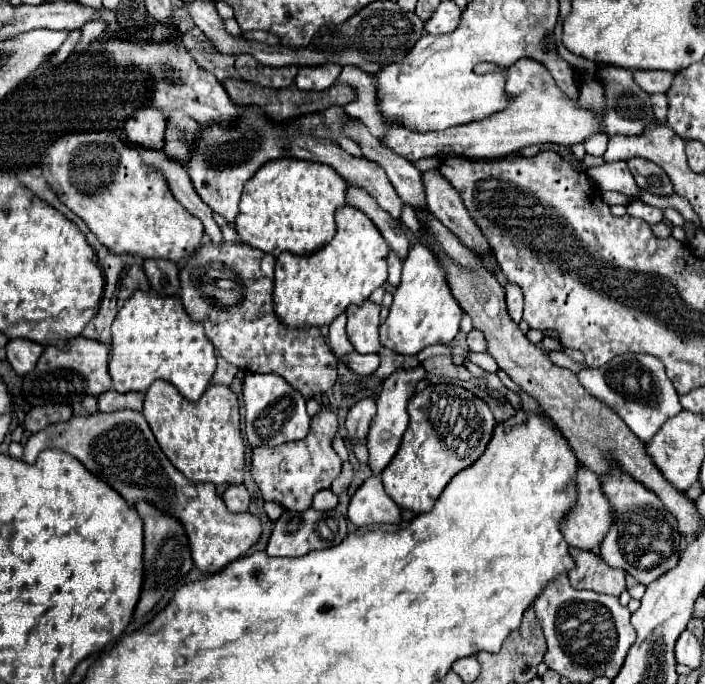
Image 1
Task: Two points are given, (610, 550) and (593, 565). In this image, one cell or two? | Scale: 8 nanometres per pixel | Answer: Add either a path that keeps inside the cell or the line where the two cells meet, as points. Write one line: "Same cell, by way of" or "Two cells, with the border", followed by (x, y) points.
Two cells, with the border (600, 555), (602, 556), (602, 559), (611, 568), (621, 569), (623, 572), (626, 572), (627, 574)

